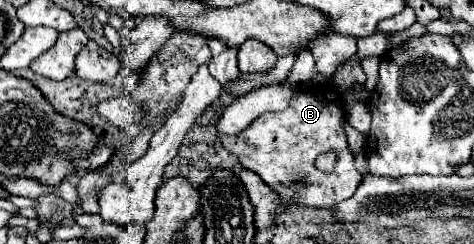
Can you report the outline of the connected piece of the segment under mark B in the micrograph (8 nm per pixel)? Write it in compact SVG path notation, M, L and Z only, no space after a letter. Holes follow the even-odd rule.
M311 85L301 89L287 105L277 113L265 113L239 135L219 135L219 143L239 157L245 169L251 169L263 177L263 181L283 193L281 197L303 207L333 207L335 203L351 197L361 181L361 173L355 169L355 159L347 149L347 135L343 123L347 121L347 109L343 95L331 85ZM335 151L339 161L333 173L321 173L315 167L315 159L321 153Z

